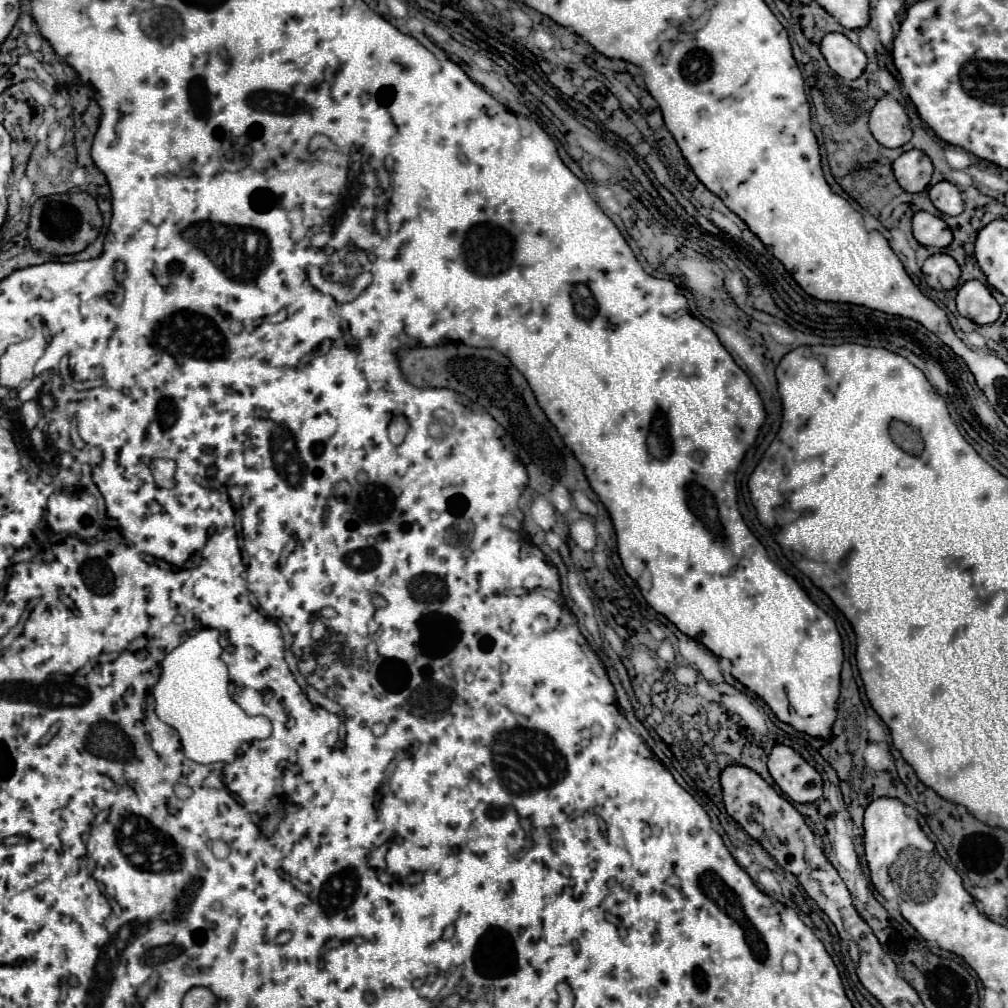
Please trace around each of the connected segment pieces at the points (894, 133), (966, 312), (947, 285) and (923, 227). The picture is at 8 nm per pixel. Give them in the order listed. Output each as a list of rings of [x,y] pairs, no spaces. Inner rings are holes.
[[[889,95],[879,99],[873,107],[869,129],[883,147],[901,147],[911,139],[909,117],[905,109]]]
[[[967,281],[959,287],[957,297],[957,311],[961,317],[971,319],[977,325],[987,325],[997,321],[1001,315],[1001,307],[995,301],[995,297],[989,293],[989,289],[979,281]]]
[[[937,253],[923,263],[923,277],[933,289],[953,289],[959,283],[959,265],[953,257]]]
[[[917,211],[913,215],[913,237],[923,247],[937,247],[943,249],[951,243],[953,235],[947,223],[927,211]]]

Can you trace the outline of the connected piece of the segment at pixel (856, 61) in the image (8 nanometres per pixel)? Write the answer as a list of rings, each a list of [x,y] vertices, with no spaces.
[[[827,33],[821,41],[821,53],[829,69],[843,79],[857,79],[867,65],[865,53],[843,33]]]

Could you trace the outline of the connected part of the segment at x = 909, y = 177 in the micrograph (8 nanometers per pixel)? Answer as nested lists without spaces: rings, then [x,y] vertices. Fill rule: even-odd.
[[[911,149],[893,161],[893,173],[901,189],[907,193],[919,193],[929,185],[933,165],[923,151]]]

